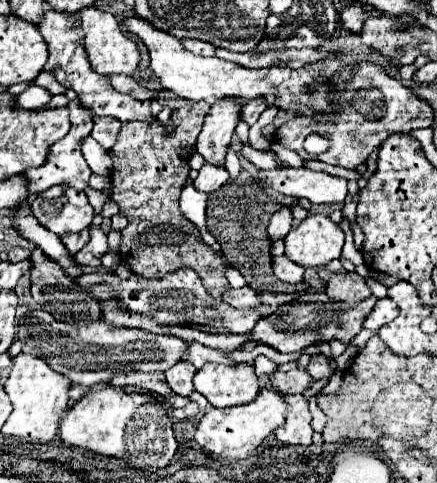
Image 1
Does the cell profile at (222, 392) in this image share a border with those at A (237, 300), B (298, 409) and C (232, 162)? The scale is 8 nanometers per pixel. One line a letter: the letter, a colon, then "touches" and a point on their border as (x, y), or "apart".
A: apart
B: apart
C: apart

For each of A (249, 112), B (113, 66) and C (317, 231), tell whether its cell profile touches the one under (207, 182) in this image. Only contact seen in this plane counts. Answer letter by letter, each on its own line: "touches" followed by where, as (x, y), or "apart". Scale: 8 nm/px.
A: apart
B: apart
C: apart

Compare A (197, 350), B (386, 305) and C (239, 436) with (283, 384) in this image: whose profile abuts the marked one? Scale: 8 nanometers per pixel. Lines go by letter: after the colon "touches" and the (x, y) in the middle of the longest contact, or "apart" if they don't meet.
A: apart
B: apart
C: touches (278, 391)

